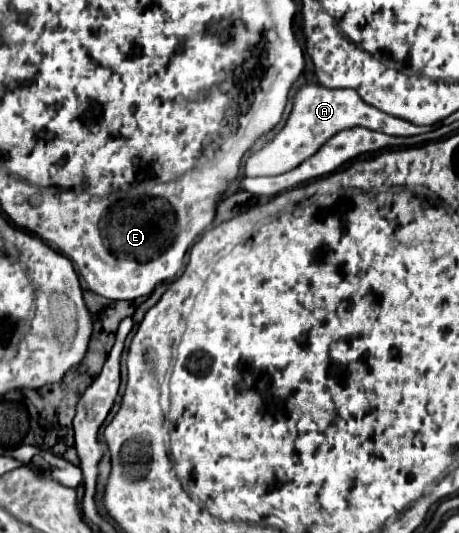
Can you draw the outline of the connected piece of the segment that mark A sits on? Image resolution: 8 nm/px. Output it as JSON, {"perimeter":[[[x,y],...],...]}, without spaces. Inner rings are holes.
{"perimeter":[[[305,84],[301,86],[295,96],[293,96],[293,110],[285,122],[285,126],[265,140],[261,148],[251,150],[243,164],[243,176],[275,176],[293,170],[299,166],[305,158],[313,156],[315,150],[329,140],[335,132],[351,126],[363,126],[369,130],[377,130],[383,134],[391,136],[415,136],[421,132],[429,132],[433,128],[438,128],[441,124],[435,126],[415,126],[411,122],[403,122],[401,118],[391,118],[389,114],[383,114],[381,110],[375,110],[373,106],[367,106],[355,90],[331,90],[323,88],[319,84]]]}

